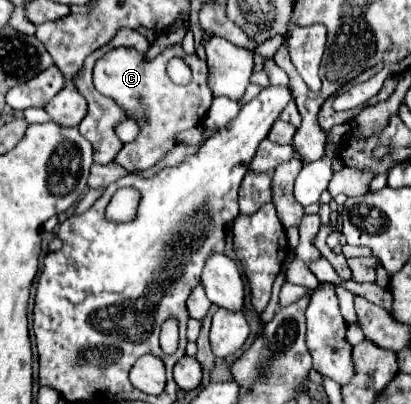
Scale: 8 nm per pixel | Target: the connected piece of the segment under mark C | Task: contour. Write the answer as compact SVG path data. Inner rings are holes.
M181 44L165 48L159 56L151 60L147 58L145 52L135 52L135 48L127 48L127 52L117 52L117 48L113 48L105 56L101 56L95 64L93 70L95 88L101 94L113 98L127 112L127 116L139 124L139 136L133 142L123 144L119 156L115 156L113 160L115 164L127 168L129 172L151 170L155 164L159 164L177 146L177 134L199 126L211 106L213 96L207 86L205 60L201 60L197 54L189 54L193 80L189 86L177 86L165 72L165 66L173 56L187 58Z

